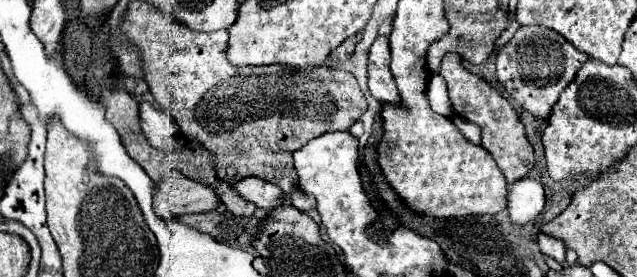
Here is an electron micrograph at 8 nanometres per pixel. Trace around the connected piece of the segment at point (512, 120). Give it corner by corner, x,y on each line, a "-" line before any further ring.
458,54
444,56
442,68
438,74
442,78
446,78
446,82
448,82
448,94
450,94
450,102
452,102
454,112
482,128
482,146
492,154
492,158
496,160
496,164
502,170
502,174
506,176
506,180
512,182
512,180
526,176
530,166
534,166
532,164
534,150
524,134
524,126
520,124
518,114
512,110
508,100
502,98
492,86
488,86
480,76
468,72
462,66
462,60

